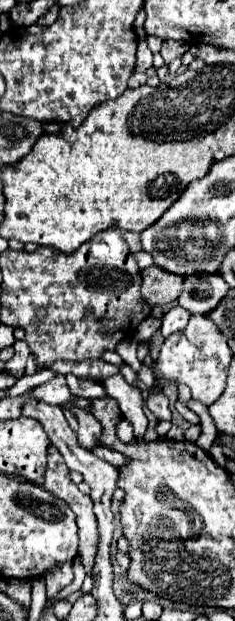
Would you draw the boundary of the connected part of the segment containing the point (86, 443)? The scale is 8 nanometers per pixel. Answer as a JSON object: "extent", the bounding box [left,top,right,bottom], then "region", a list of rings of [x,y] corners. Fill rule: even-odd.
{"extent":[65,403,101,449],"region":[[[71,403],[65,405],[65,407],[71,409],[71,411],[77,415],[77,419],[79,419],[79,431],[77,431],[77,437],[79,437],[81,447],[85,447],[85,449],[95,449],[95,447],[99,447],[101,425],[97,423],[97,419],[95,419],[91,413],[87,413],[87,411],[81,411],[81,409],[73,407]]]}

